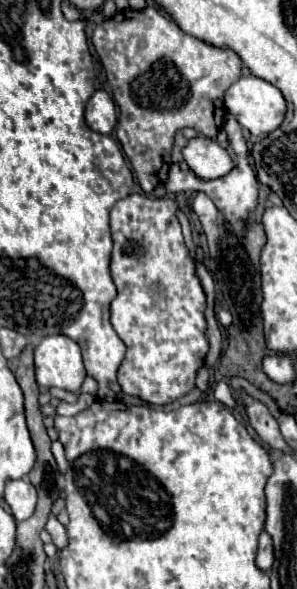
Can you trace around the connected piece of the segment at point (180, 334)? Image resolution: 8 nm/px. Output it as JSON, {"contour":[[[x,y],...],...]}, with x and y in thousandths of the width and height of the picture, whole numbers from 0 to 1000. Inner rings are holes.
{"contour":[[[438,329],[397,340],[370,357],[377,387],[377,472],[397,503],[370,516],[370,547],[391,567],[424,584],[431,598],[397,625],[397,652],[418,669],[465,672],[471,679],[552,689],[626,672],[653,659],[660,632],[687,618],[700,598],[694,574],[694,503],[660,469],[660,445],[620,414],[606,377],[593,370],[599,346],[572,336],[498,336],[485,329]]]}

